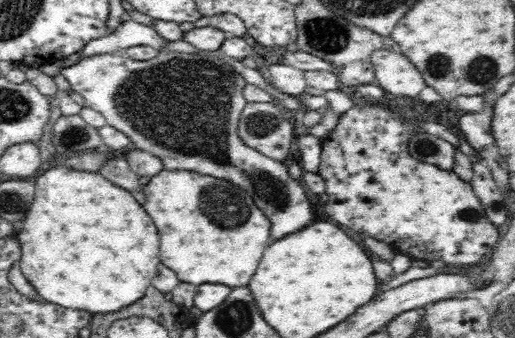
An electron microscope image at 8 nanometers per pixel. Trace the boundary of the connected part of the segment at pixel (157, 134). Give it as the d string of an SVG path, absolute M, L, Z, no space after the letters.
M159 51L145 60L135 60L122 55L106 54L85 57L72 67L62 69L72 91L84 97L83 105L101 113L105 123L128 136L132 148L149 153L159 161L162 170L191 171L231 183L242 189L254 202L258 211L270 223L270 243L306 227L314 209L306 195L306 189L297 177L290 174L290 166L269 155L248 147L238 135L238 118L247 102L244 89L246 79L228 61L208 53L176 53Z

